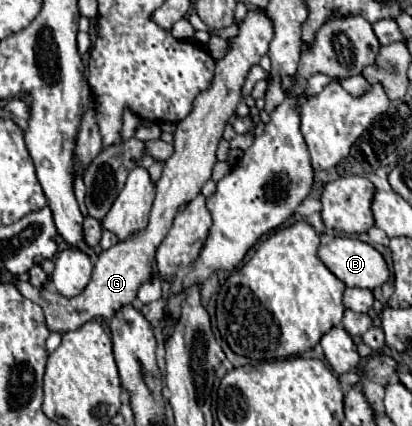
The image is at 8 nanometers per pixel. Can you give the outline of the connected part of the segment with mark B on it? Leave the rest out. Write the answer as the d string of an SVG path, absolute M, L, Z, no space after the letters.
M345 236L333 238L329 244L319 246L319 258L345 286L359 286L373 290L389 280L389 266L385 258L371 244L361 242L357 238L345 238Z

